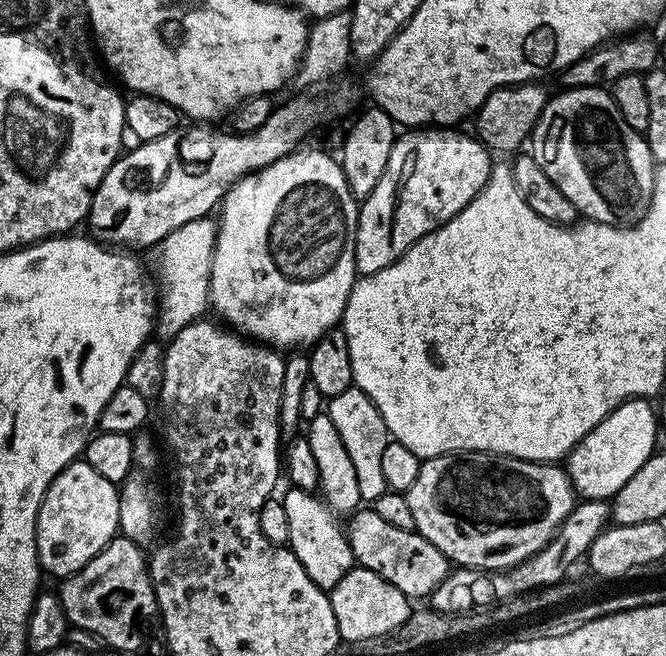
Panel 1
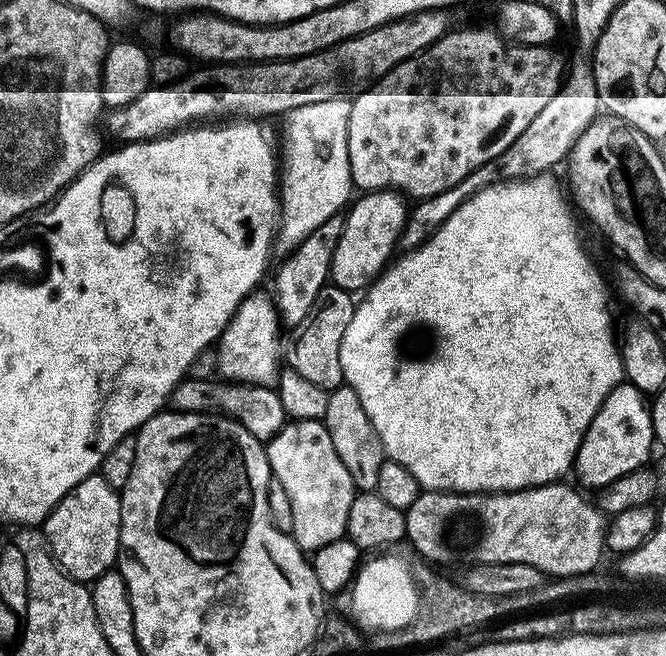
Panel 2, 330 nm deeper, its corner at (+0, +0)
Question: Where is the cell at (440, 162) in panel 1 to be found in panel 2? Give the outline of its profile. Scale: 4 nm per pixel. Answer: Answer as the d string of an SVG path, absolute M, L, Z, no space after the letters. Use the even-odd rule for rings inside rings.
M391 190L364 192L361 197L360 201L357 199L347 209L344 216L344 229L332 255L330 273L331 283L353 294L367 289L384 271L392 258L390 257L392 250L397 249L400 234L404 231L404 224L408 220L409 210L405 197L399 192Z

